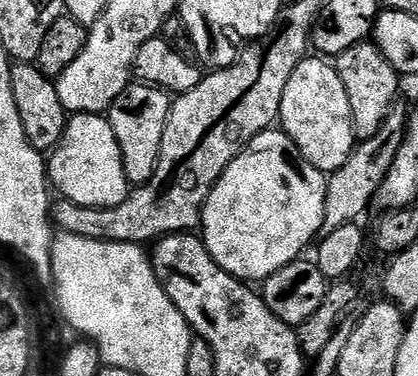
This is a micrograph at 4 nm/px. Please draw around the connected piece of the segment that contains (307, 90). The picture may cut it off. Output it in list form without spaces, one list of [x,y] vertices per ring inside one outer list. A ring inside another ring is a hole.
[[[307,56],[301,61],[299,68],[291,72],[291,80],[287,80],[287,88],[283,91],[279,126],[295,144],[295,148],[299,148],[301,155],[327,176],[347,164],[359,145],[359,139],[351,116],[351,100],[347,98],[347,88],[343,88],[343,80],[339,80],[339,72],[332,61],[321,56]]]

